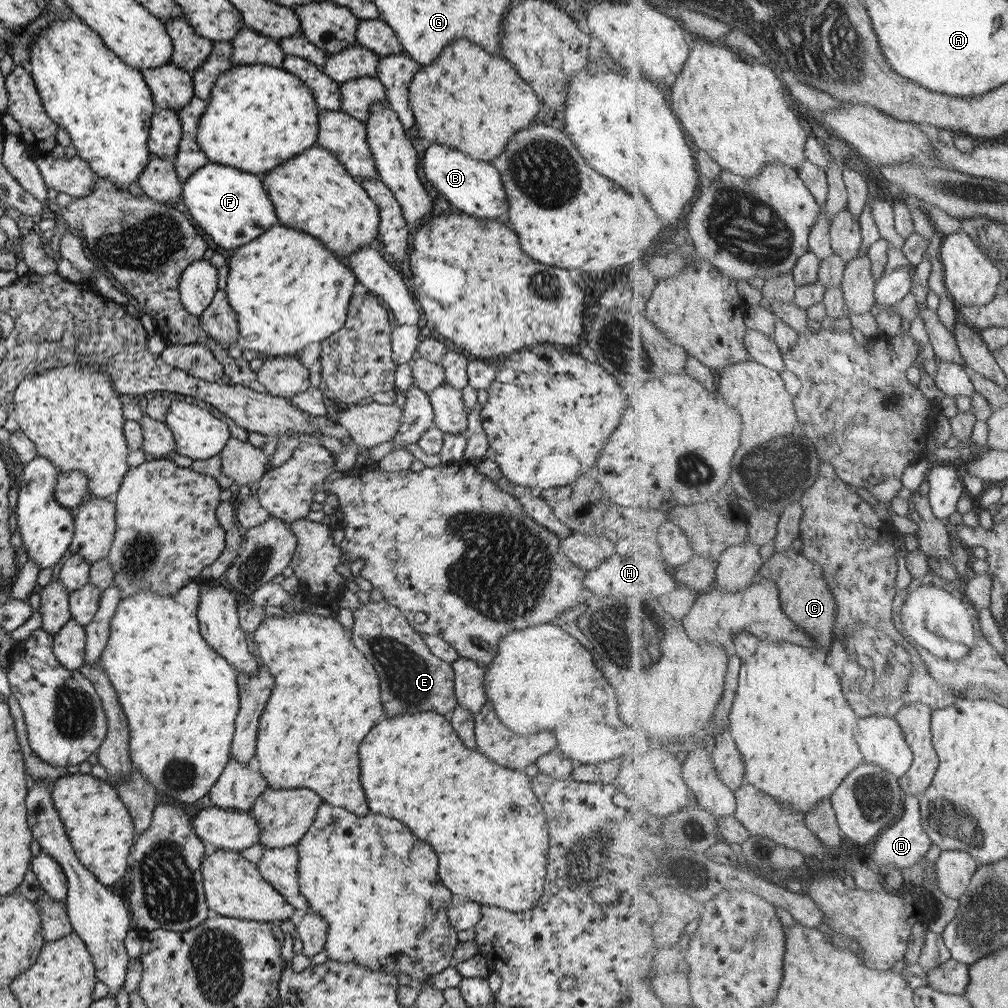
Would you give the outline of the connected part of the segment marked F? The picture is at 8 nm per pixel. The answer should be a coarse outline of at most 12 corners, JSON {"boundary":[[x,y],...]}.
{"boundary":[[207,161],[180,184],[229,254],[277,224],[260,176]]}

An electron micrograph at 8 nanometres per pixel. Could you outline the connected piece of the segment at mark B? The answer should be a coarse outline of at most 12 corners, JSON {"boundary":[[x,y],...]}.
{"boundary":[[431,143],[427,181],[453,208],[503,219],[508,202],[492,163]]}

